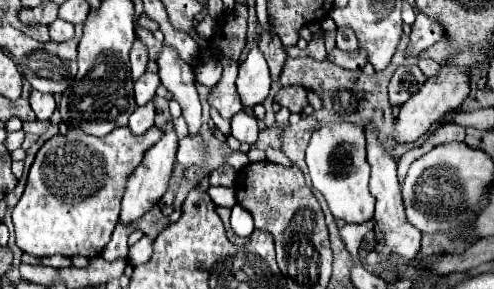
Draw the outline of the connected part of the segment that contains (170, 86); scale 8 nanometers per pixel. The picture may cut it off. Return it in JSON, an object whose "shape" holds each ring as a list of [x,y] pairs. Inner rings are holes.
{"shape":[[[164,47],[158,57],[158,75],[162,85],[174,95],[182,107],[182,117],[188,125],[188,135],[194,137],[200,129],[200,101],[194,85],[192,65],[182,61],[172,47]]]}

